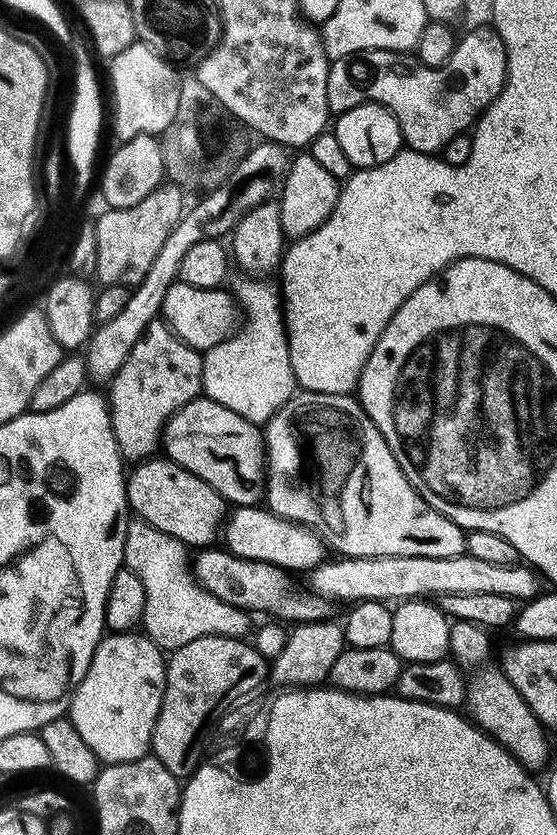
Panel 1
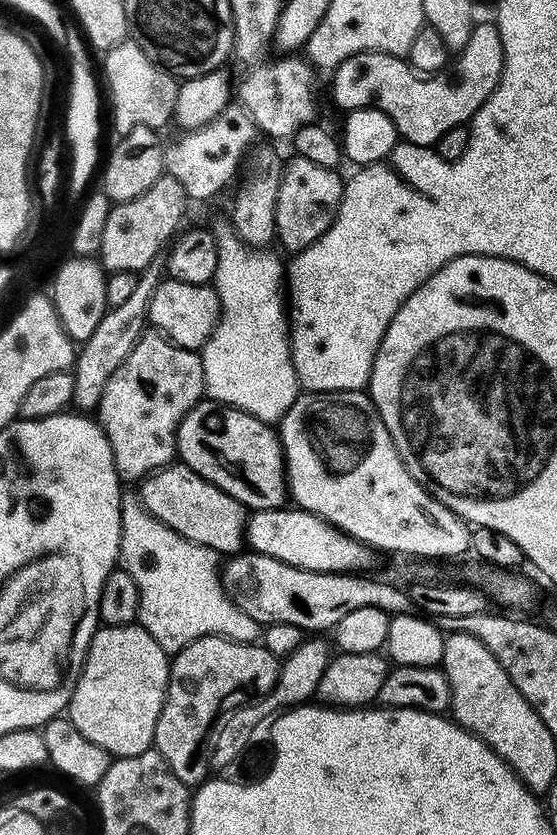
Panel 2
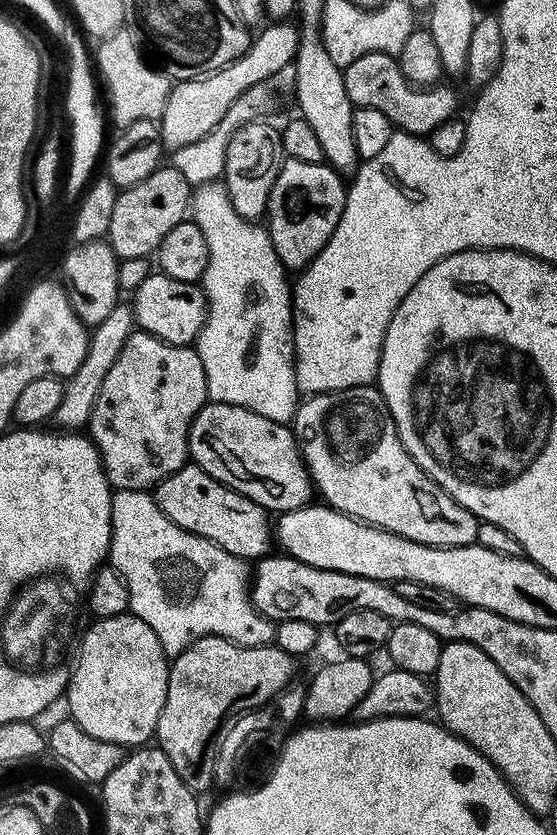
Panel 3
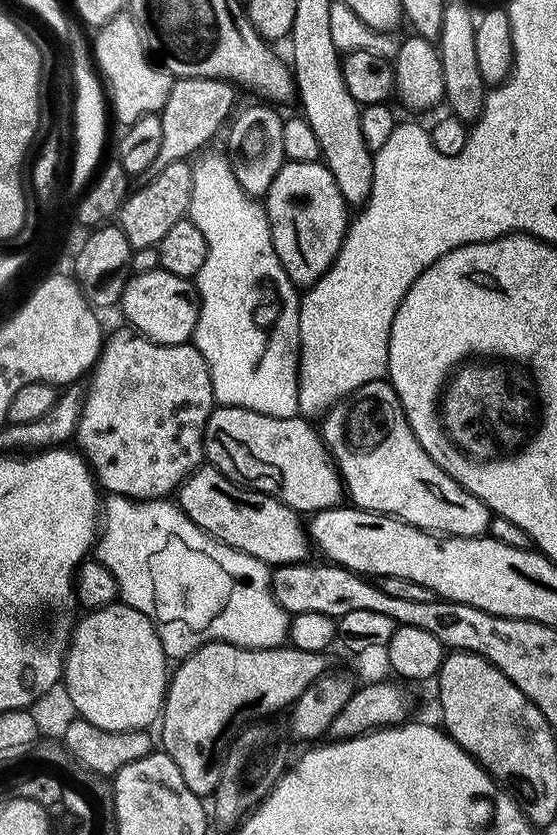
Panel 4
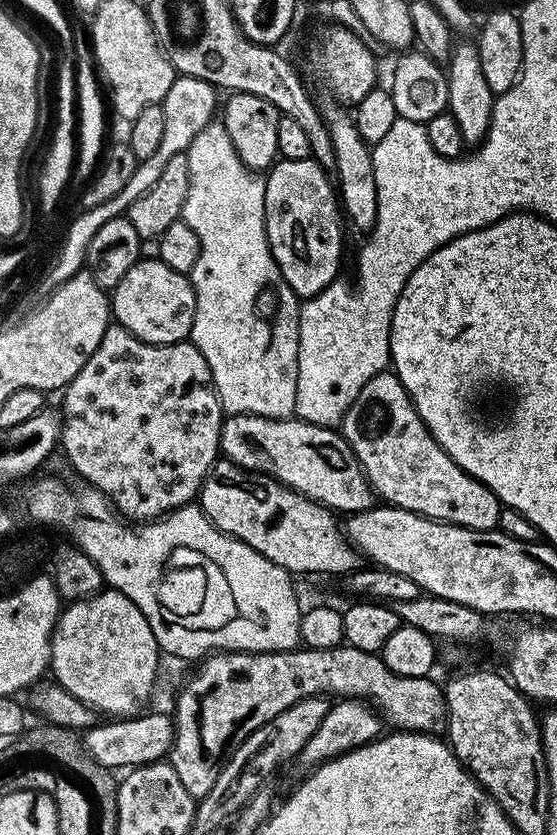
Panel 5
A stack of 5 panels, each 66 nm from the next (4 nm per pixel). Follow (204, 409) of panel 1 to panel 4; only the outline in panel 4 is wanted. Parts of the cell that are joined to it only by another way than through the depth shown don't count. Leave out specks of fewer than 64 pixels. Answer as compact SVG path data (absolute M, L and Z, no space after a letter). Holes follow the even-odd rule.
M218 406L213 409L205 424L202 452L206 454L211 467L219 469L224 476L257 493L282 501L298 514L339 507L344 499L343 479L326 451L321 433L307 423L311 424L305 417L296 414L282 419L242 407Z

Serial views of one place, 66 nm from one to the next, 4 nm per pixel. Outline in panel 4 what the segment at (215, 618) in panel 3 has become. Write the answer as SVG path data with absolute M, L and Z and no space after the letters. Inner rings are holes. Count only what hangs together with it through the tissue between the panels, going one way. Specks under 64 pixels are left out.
M109 493L106 500L102 502L102 535L99 537L94 548L95 559L113 575L117 583L117 593L119 599L138 610L155 626L159 640L163 644L165 657L172 660L181 660L187 657L194 649L198 649L206 643L221 642L224 644L238 645L240 648L266 648L279 647L287 639L287 625L290 620L289 613L277 603L272 590L272 573L271 567L263 560L258 560L253 556L247 555L236 548L232 548L220 540L214 539L208 533L202 531L194 523L180 506L171 499L134 501L128 496Z

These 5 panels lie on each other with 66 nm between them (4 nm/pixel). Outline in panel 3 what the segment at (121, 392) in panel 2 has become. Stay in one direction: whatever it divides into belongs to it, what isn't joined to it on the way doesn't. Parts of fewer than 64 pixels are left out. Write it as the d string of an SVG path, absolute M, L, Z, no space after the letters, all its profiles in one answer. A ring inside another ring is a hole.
M133 331L106 372L86 425L92 443L100 452L109 485L116 490L152 490L161 480L184 467L189 459L187 441L172 440L172 435L176 432L176 424L187 425L208 399L207 376L195 347L167 344L149 332Z

